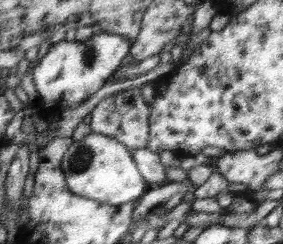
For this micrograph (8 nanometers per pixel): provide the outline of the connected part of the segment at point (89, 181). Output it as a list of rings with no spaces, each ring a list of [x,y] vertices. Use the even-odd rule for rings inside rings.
[[[91,132],[79,141],[73,141],[62,157],[67,187],[75,195],[107,205],[121,206],[145,193],[146,178],[138,170],[133,152],[114,137]]]

